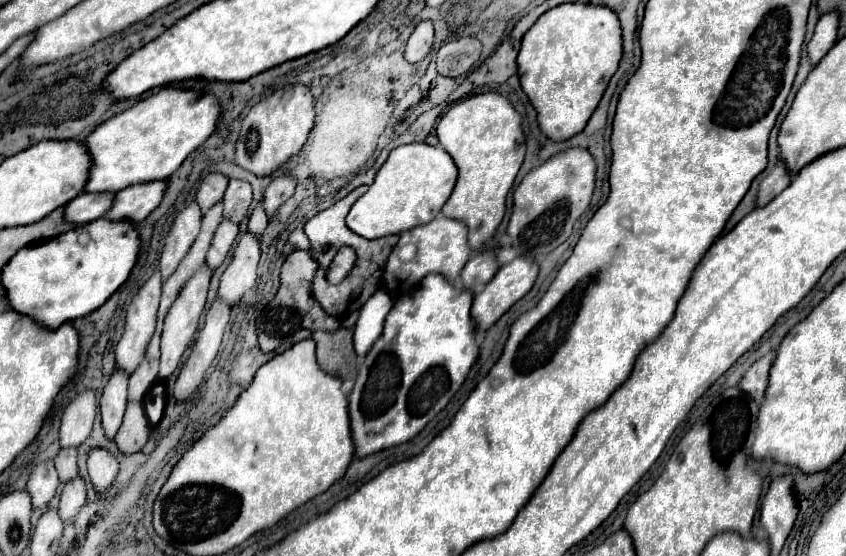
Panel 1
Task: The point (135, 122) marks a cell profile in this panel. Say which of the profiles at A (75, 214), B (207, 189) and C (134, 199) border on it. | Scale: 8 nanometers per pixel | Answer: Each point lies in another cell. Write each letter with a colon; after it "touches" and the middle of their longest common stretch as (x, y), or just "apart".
A: touches (97, 193)
B: apart
C: touches (140, 183)

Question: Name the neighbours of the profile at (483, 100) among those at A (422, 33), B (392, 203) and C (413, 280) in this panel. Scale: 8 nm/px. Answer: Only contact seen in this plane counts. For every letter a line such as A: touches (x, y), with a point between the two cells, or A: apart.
A: apart
B: touches (456, 177)
C: touches (466, 229)

